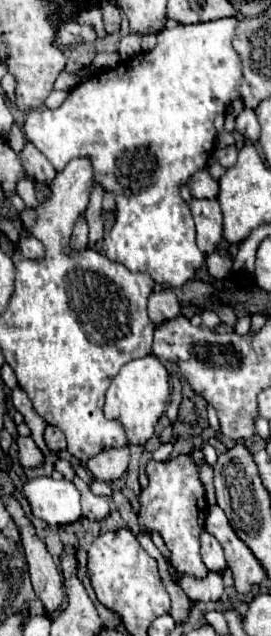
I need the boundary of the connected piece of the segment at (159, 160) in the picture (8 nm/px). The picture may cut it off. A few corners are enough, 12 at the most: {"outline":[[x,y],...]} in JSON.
{"outline":[[233,19],[161,31],[25,137],[115,195],[103,253],[205,263],[179,187],[237,97]]}

